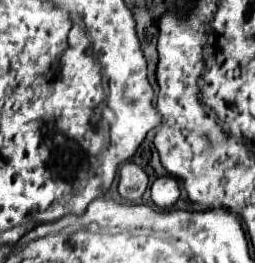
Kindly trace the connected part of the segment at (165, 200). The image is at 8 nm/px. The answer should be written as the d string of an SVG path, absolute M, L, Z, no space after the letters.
M159 176L151 184L151 198L155 206L159 208L169 208L177 198L179 198L179 184L173 176Z

